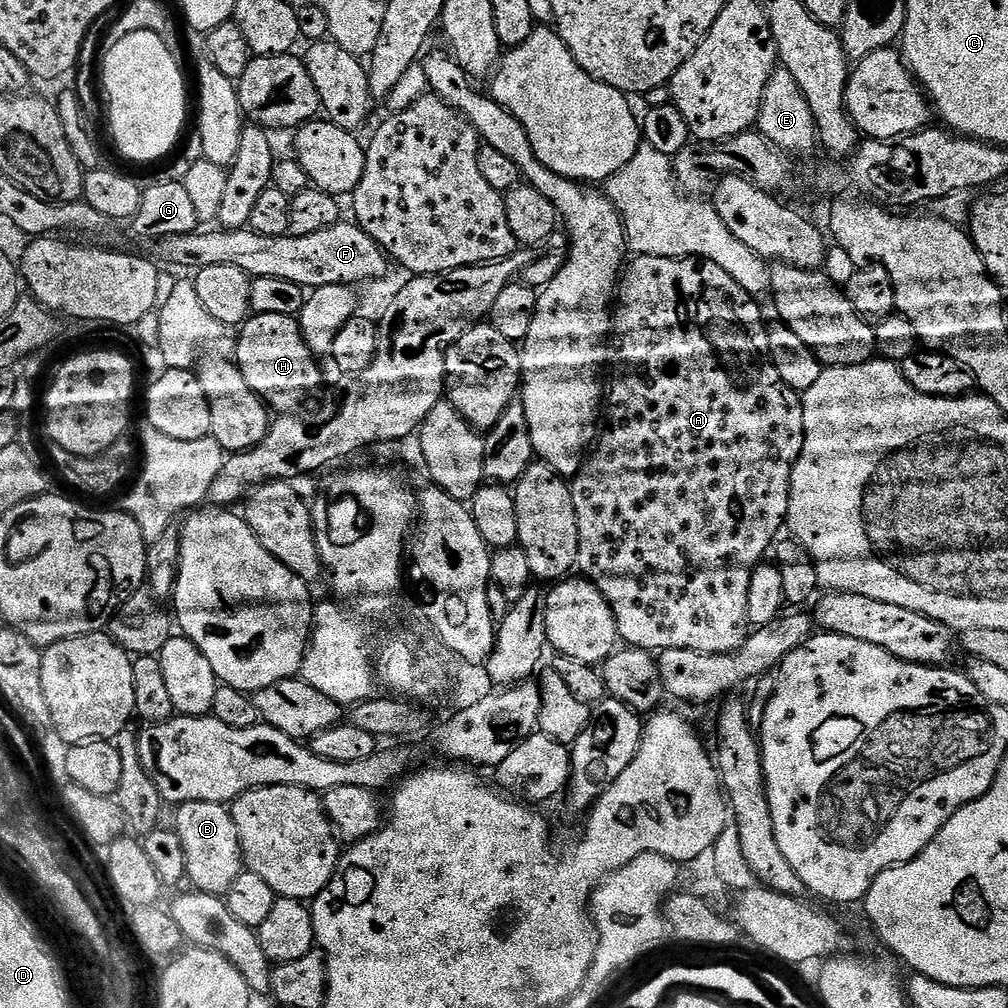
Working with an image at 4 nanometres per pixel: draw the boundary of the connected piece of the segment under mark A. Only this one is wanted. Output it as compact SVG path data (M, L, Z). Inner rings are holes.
M636 256L635 259L623 269L622 279L618 285L618 303L614 308L614 344L616 340L616 377L612 384L606 388L606 415L602 420L602 427L598 432L598 439L594 447L587 453L584 465L580 467L580 473L571 477L572 497L574 498L574 514L578 518L578 558L576 568L583 579L591 584L606 598L610 610L614 614L617 637L625 645L633 648L646 648L649 650L663 650L666 648L689 648L699 652L733 652L746 642L750 625L746 614L746 594L750 594L750 578L754 570L765 559L764 551L773 547L774 541L781 535L788 519L788 495L790 494L790 482L792 481L792 468L796 465L796 459L802 454L804 445L804 402L801 393L794 391L786 382L782 382L782 374L772 365L770 354L770 342L768 341L769 325L764 324L764 316L760 313L761 305L753 300L722 266L718 266L709 260L702 260L694 256L685 256L679 260L674 258L662 258L661 256Z

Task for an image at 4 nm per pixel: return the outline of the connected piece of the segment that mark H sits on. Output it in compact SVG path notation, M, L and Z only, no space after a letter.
M252 314L244 321L239 329L234 349L234 362L242 370L242 378L246 378L246 383L250 390L254 390L260 395L265 405L271 406L277 413L288 414L304 400L304 392L312 388L320 380L320 368L317 357L310 350L310 346L304 341L304 335L300 329L300 321L295 316L286 314Z

